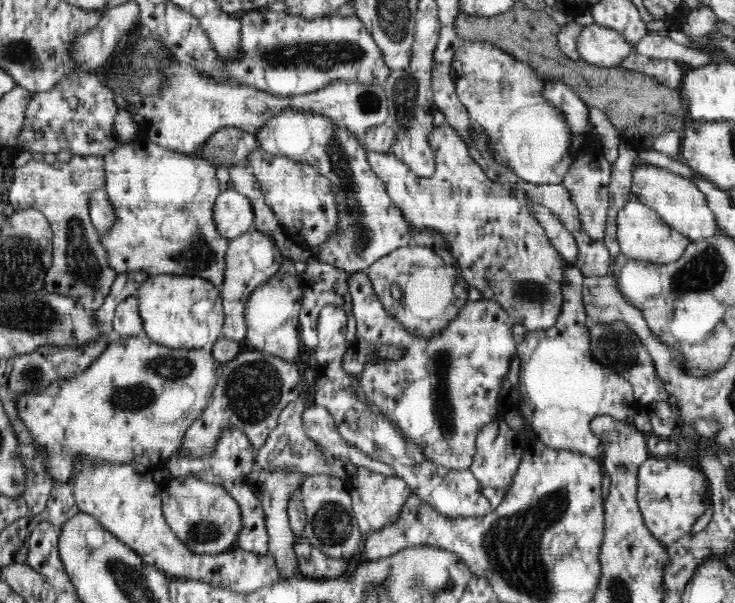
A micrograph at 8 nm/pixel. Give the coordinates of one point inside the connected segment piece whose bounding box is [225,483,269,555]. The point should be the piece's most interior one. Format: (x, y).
(253, 538)

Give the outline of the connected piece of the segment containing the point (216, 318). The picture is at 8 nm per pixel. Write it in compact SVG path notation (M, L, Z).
M150 275L135 293L139 303L139 316L143 323L145 334L154 343L176 350L198 351L211 350L213 345L222 337L225 322L221 290L208 280L200 277L176 275Z

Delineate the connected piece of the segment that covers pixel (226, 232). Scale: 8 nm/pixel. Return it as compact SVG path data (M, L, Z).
M233 188L226 189L214 203L213 221L217 231L230 241L252 229L254 211L246 196Z

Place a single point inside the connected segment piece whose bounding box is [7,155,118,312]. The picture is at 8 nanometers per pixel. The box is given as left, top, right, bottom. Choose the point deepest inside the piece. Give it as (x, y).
(61, 190)

